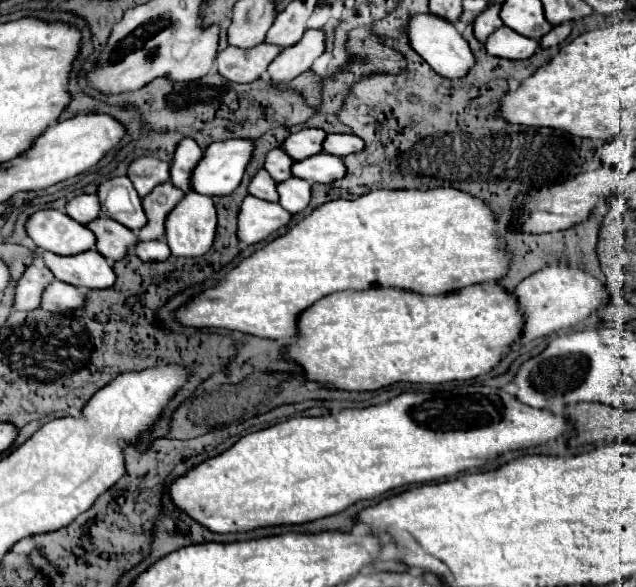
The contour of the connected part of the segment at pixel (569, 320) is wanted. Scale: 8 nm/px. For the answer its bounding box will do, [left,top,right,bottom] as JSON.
[515,263,611,345]

